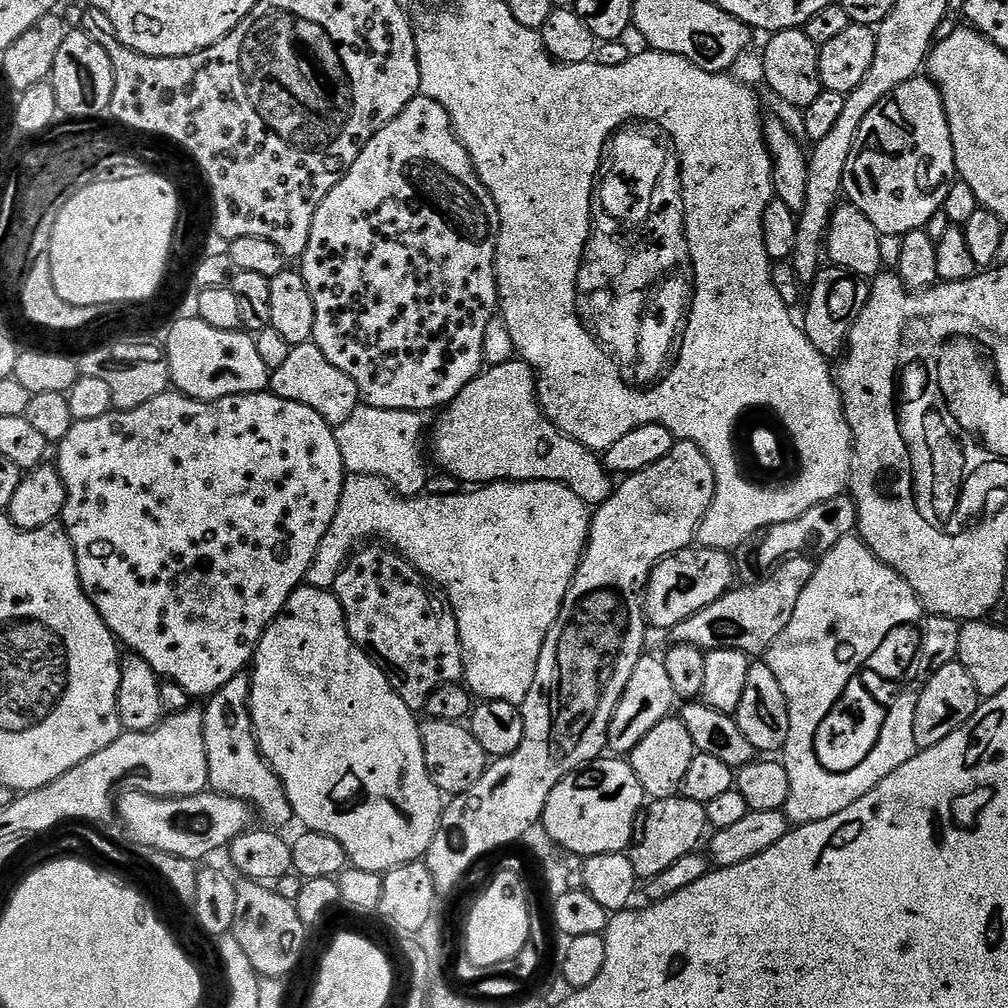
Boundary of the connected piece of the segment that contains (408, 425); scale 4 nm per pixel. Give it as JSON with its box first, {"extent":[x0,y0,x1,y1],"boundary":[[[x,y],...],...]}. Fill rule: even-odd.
{"extent":[335,403,428,499],"boundary":[[[361,403],[359,408],[346,418],[346,422],[335,425],[335,441],[341,451],[345,469],[351,475],[378,476],[387,479],[389,485],[397,495],[405,499],[415,499],[425,493],[428,482],[428,472],[422,464],[420,454],[420,438],[424,432],[425,417],[419,412],[410,410],[382,410],[366,403]]]}

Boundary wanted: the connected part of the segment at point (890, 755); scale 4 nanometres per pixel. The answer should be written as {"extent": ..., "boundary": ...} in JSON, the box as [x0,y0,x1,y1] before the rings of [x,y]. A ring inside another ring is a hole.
{"extent":[766,534,926,826],"boundary":[[[853,534],[842,538],[842,542],[838,542],[838,546],[834,546],[826,555],[819,557],[818,563],[815,565],[810,582],[806,586],[806,590],[802,590],[802,598],[798,598],[798,606],[794,606],[794,618],[790,618],[790,626],[786,626],[786,630],[782,630],[782,634],[772,644],[766,653],[766,663],[770,666],[770,670],[774,670],[774,678],[778,678],[778,686],[782,686],[782,694],[786,694],[786,706],[790,710],[790,734],[786,738],[782,749],[782,762],[786,766],[786,774],[790,774],[790,798],[786,802],[783,811],[786,813],[789,821],[793,825],[799,826],[809,824],[810,822],[818,822],[830,818],[834,814],[842,814],[842,810],[846,810],[846,806],[854,806],[854,802],[858,802],[858,798],[862,798],[866,794],[870,794],[870,790],[874,790],[874,786],[878,786],[878,782],[882,782],[882,778],[886,778],[890,774],[894,774],[894,770],[898,770],[898,766],[906,766],[906,762],[910,762],[910,758],[914,758],[917,754],[917,746],[914,742],[914,710],[916,704],[910,702],[909,699],[903,700],[895,706],[894,714],[898,718],[898,734],[884,730],[882,740],[876,744],[876,748],[868,748],[864,752],[862,744],[864,740],[860,740],[860,727],[862,724],[846,724],[842,714],[846,710],[839,702],[845,699],[844,686],[848,682],[848,677],[855,672],[856,665],[860,664],[877,641],[881,640],[884,632],[888,632],[893,624],[899,624],[900,621],[911,620],[912,617],[925,615],[926,609],[920,603],[920,599],[916,596],[915,590],[911,588],[906,581],[901,578],[890,566],[886,566],[876,557],[871,550],[864,545],[859,535]]]}

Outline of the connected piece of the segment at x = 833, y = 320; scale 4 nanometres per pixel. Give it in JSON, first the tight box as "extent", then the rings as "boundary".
{"extent":[802,266,869,358],"boundary":[[[828,266],[817,274],[816,281],[810,286],[809,292],[812,293],[809,296],[807,293],[806,296],[808,313],[804,320],[802,316],[804,333],[808,335],[810,342],[814,342],[814,350],[818,350],[823,356],[836,358],[847,349],[848,335],[868,304],[869,287],[867,279],[855,276],[845,268]]]}

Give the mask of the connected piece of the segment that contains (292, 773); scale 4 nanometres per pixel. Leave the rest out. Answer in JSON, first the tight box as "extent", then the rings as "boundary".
{"extent":[248,586,446,874],"boundary":[[[307,586],[297,588],[296,593],[288,599],[286,606],[277,616],[276,621],[264,632],[264,637],[256,647],[256,655],[253,656],[250,665],[250,679],[252,693],[248,708],[252,711],[252,728],[256,732],[256,741],[260,747],[260,753],[278,774],[286,790],[286,798],[290,798],[293,817],[297,821],[301,820],[307,831],[330,834],[330,838],[335,838],[341,844],[342,850],[346,850],[349,865],[358,870],[370,870],[383,874],[398,866],[406,866],[415,860],[424,860],[430,850],[430,842],[434,842],[434,834],[440,825],[446,800],[438,790],[438,786],[434,786],[426,770],[426,758],[420,737],[421,721],[416,720],[417,713],[414,709],[406,706],[402,698],[398,698],[394,686],[390,686],[384,671],[350,638],[344,621],[344,611],[335,591]]]}

